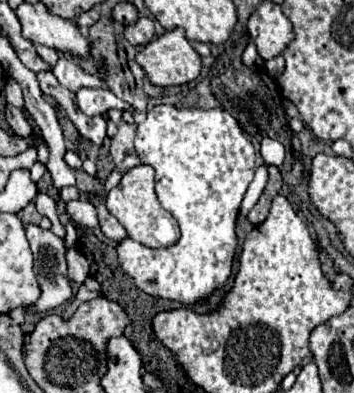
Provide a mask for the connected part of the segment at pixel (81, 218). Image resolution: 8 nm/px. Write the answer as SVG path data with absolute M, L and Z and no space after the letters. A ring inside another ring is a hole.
M73 200L73 202L67 202L65 208L67 208L69 218L73 218L75 224L81 224L85 228L97 228L99 226L99 216L97 216L97 210L95 210L93 202Z

